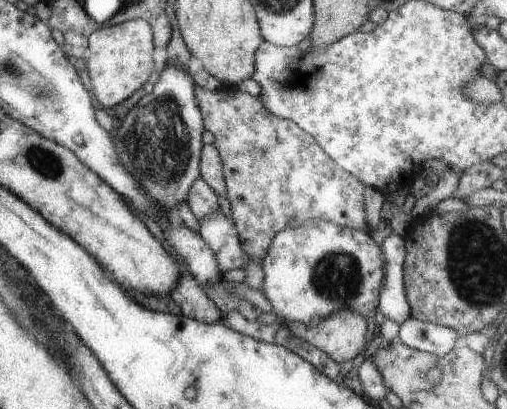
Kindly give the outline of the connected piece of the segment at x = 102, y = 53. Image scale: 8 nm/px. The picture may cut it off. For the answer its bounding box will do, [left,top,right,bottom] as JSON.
[85,18,159,108]

